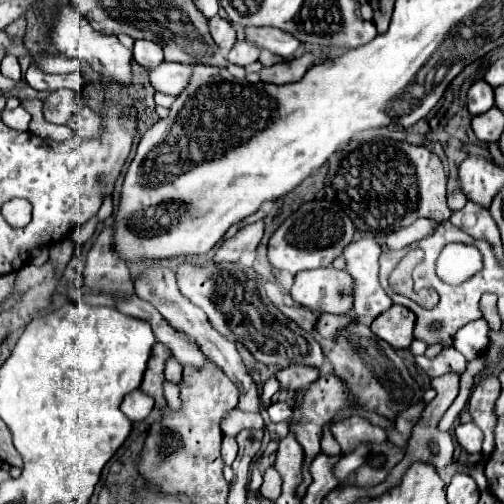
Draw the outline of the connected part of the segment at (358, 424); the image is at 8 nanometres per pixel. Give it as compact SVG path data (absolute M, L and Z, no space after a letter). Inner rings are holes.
M352 415L346 419L346 425L330 425L330 431L334 435L334 439L340 443L342 453L354 451L362 441L372 441L372 443L384 443L386 431L382 431L380 427L374 427L370 423L366 423L366 419Z

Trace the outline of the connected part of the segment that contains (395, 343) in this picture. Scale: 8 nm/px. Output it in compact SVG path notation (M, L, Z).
M392 305L388 311L378 315L370 329L384 341L388 341L394 349L406 349L414 341L414 323L416 315L402 307L402 305Z

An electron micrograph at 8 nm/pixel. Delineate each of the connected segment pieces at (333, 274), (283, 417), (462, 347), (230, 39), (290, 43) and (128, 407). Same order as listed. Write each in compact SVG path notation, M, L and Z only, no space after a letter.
M334 267L302 271L294 277L290 295L302 307L316 313L346 315L352 309L354 279Z
M282 401L272 403L266 411L268 411L268 415L270 415L270 419L272 419L274 423L280 423L280 421L290 421L290 419L292 419L292 409L290 409L286 403L282 403Z
M478 319L478 321L472 321L468 323L466 327L462 327L458 331L458 335L454 335L454 347L468 359L476 359L478 353L484 351L484 347L488 345L488 323L484 319Z
M216 15L216 17L212 17L208 21L208 27L210 27L210 35L212 35L214 43L220 49L228 51L228 49L234 47L234 43L236 43L236 31L234 31L234 27L226 19L222 19L220 15Z
M246 27L246 39L284 59L292 59L300 47L294 35L274 27Z
M140 389L128 393L120 405L120 409L124 411L124 415L130 419L130 421L142 421L150 415L154 407L154 399L150 399L150 395L142 393Z

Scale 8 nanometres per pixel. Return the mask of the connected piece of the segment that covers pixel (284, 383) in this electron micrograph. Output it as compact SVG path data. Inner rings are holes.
M290 365L278 373L278 381L282 389L292 389L292 391L302 391L310 383L314 383L320 377L320 369L310 367L310 365Z

